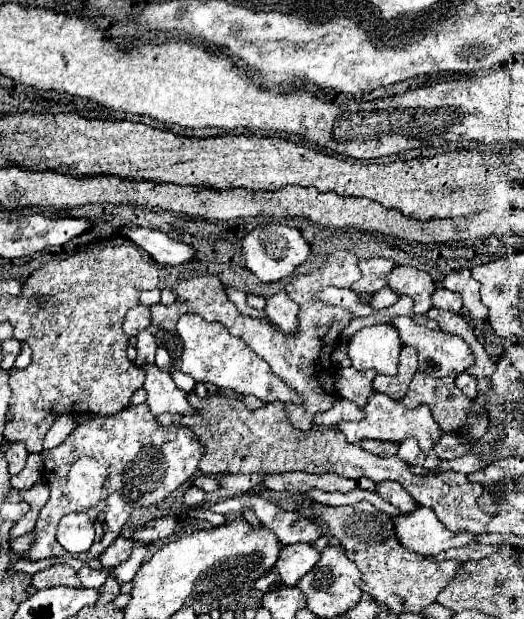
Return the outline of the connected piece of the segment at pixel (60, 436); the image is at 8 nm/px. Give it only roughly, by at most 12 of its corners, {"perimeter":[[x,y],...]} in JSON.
{"perimeter":[[72,415],[56,419],[44,451],[58,447],[74,429]]}

